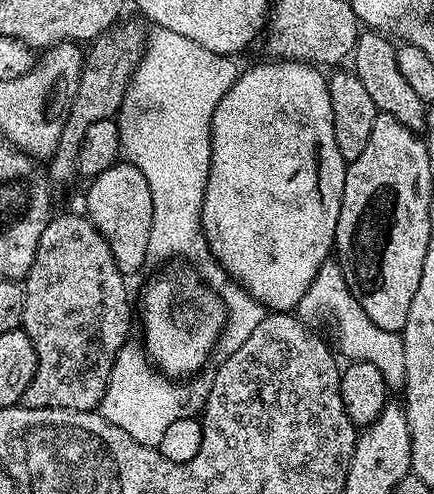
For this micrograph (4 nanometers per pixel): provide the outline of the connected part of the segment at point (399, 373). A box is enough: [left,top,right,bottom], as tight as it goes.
[296,258,405,390]

